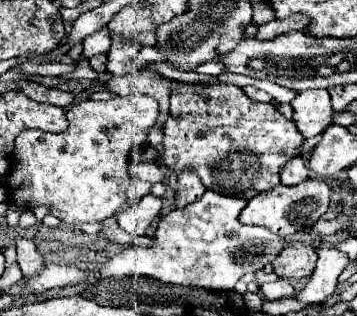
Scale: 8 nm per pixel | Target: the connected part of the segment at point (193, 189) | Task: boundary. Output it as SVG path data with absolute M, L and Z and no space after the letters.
M182 170L178 174L178 190L176 190L176 208L184 208L190 202L196 202L206 192L194 170Z

